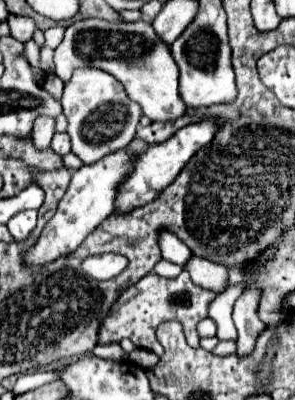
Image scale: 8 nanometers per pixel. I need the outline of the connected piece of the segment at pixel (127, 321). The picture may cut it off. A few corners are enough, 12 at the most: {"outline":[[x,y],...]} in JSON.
{"outline":[[148,273],[100,327],[100,345],[126,337],[160,357],[156,327],[178,319],[188,345],[214,291]]}

